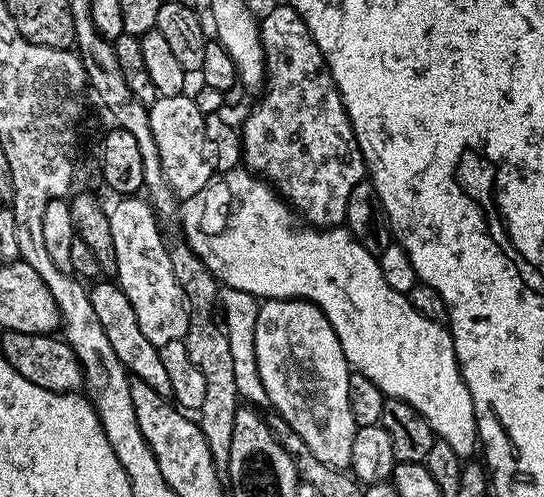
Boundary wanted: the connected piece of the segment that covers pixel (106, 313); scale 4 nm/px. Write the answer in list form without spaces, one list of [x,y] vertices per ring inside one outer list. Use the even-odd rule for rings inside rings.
[[[103,279],[92,284],[89,292],[97,320],[100,321],[106,337],[109,338],[109,344],[113,347],[113,352],[127,369],[128,374],[132,378],[149,383],[149,387],[153,387],[153,391],[157,391],[163,397],[170,398],[171,384],[169,375],[165,372],[164,365],[161,364],[159,346],[149,343],[149,339],[145,339],[145,334],[141,331],[141,323],[137,323],[137,315],[133,312],[133,303],[129,303],[125,291],[120,289],[118,284]]]

